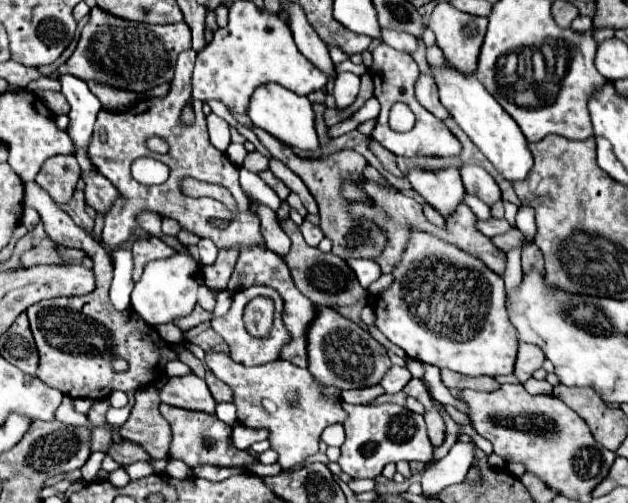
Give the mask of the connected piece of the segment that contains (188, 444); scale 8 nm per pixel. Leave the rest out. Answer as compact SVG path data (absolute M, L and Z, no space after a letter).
M166 403L160 405L160 413L172 427L172 443L170 443L170 457L184 461L188 467L198 465L216 465L216 467L248 467L252 463L258 463L250 453L240 451L234 447L230 435L232 427L222 423L216 415L208 413L196 413L178 407L170 407Z

